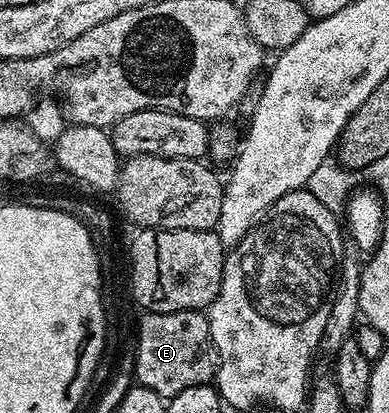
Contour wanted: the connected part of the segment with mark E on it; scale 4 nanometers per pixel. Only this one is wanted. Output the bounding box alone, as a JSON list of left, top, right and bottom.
[136,310,214,397]

